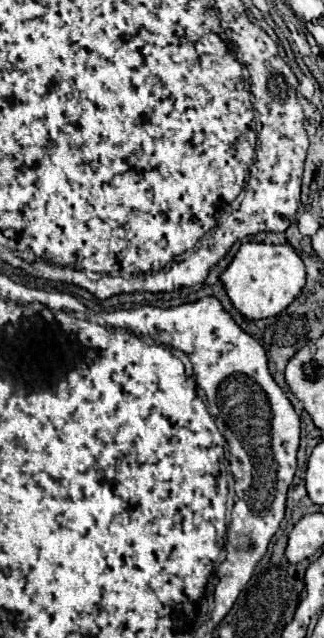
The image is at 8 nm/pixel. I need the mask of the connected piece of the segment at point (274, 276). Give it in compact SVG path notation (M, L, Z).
M242 243L220 283L244 319L266 319L282 313L296 299L306 283L306 267L290 245Z

